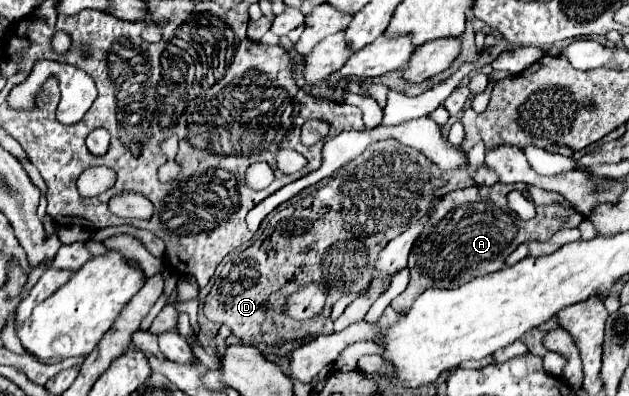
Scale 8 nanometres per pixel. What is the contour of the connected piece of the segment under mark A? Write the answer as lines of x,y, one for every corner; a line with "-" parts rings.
496,183
492,187
468,187
448,193
440,207
436,207
432,221
420,235
420,241
412,247
412,253
408,257
410,267
410,283
404,293
400,293
390,305
398,313
406,313
416,297
430,287
444,287
452,289
456,285
462,285
464,281
470,281
472,277
480,273
498,271
504,267
506,257
524,241
546,241
552,233
560,229
572,229
578,227
584,217
566,205
546,205
536,207
536,217
530,221
522,221
512,213
506,205
506,195
512,189
520,189
526,193
526,185
504,185

